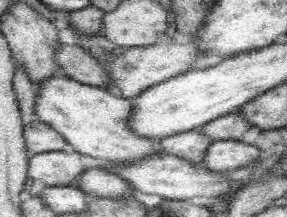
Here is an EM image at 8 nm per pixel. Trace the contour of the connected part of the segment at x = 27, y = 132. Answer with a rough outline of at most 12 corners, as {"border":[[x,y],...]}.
{"border":[[35,119],[24,124],[27,154],[59,151],[56,131]]}

